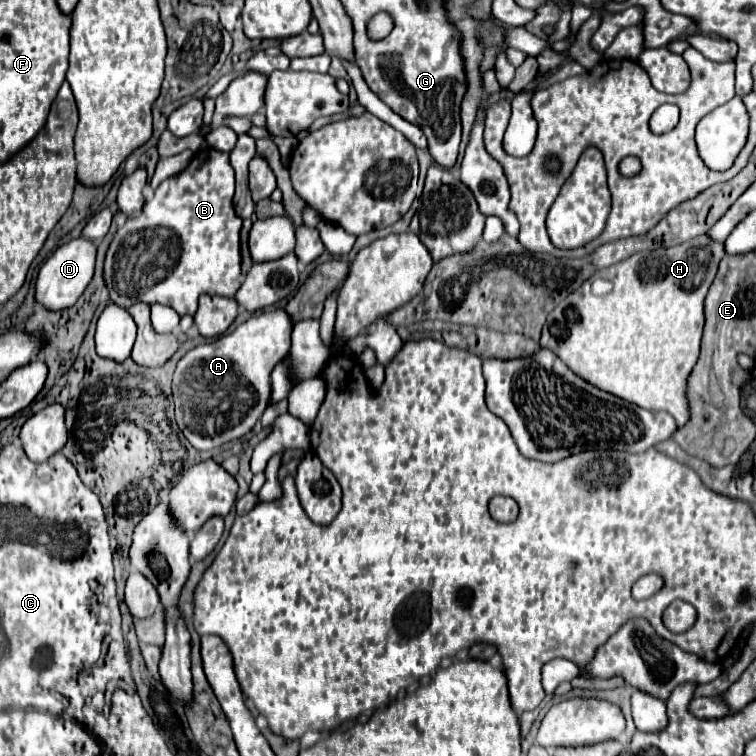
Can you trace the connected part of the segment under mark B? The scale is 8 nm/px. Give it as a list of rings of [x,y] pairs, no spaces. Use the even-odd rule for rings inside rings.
[[[205,149],[195,153],[189,167],[179,175],[165,179],[151,201],[145,203],[143,213],[137,219],[129,219],[111,241],[105,255],[105,285],[111,301],[127,309],[133,303],[161,303],[173,307],[179,315],[195,315],[197,299],[201,293],[235,297],[243,283],[241,275],[241,253],[239,253],[239,231],[241,219],[233,209],[235,173],[229,163],[229,153]]]

